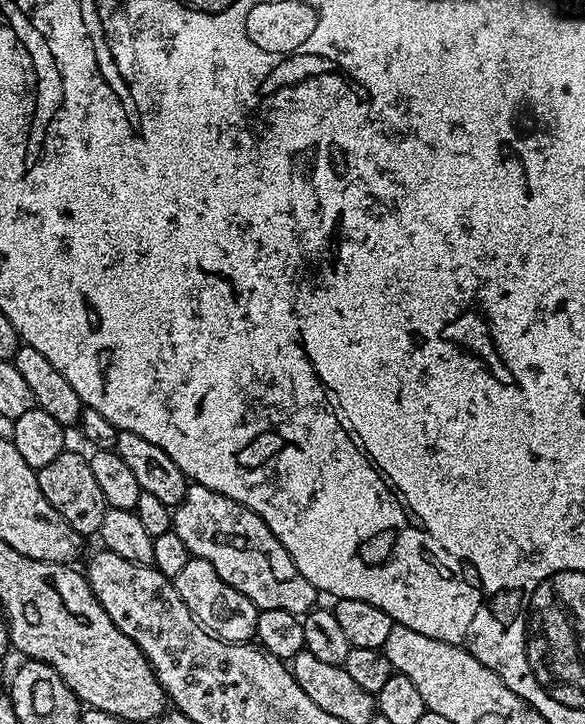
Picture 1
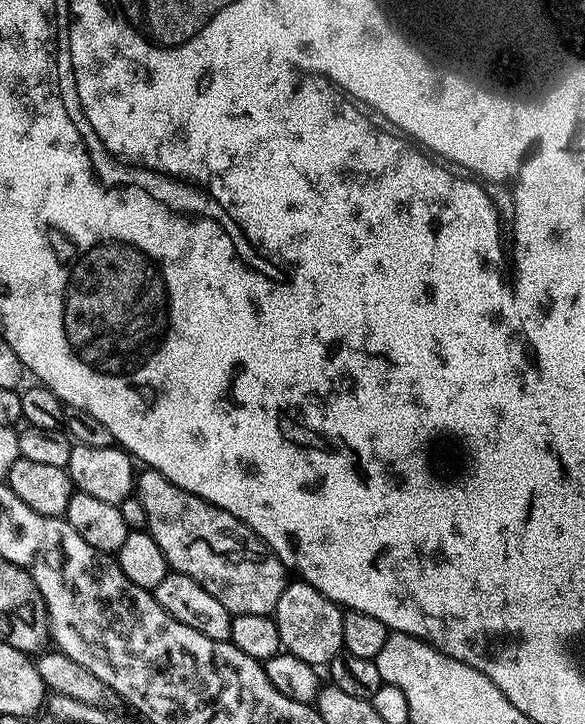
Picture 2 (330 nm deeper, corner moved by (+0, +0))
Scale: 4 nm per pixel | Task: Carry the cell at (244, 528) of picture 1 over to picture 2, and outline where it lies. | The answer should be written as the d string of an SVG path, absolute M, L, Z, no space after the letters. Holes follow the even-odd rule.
M161 472L139 473L134 492L146 514L146 530L171 571L194 578L202 590L210 590L228 612L237 616L275 613L278 598L290 583L289 573L264 541L234 514L174 486Z

